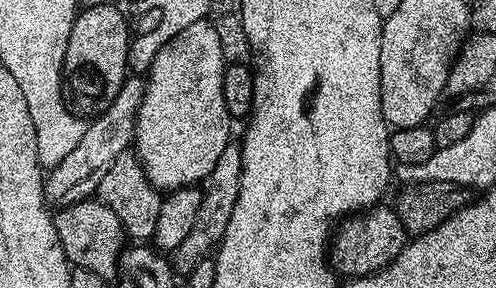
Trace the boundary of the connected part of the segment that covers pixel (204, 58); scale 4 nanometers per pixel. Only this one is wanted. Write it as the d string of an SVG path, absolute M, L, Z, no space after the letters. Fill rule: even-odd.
M203 19L184 27L168 43L158 45L158 54L150 61L150 74L145 74L146 90L140 103L138 118L134 124L133 152L144 167L146 178L160 191L173 191L197 186L216 167L216 159L224 155L224 147L231 144L230 124L232 118L224 103L224 71L226 56L220 47L216 27Z

